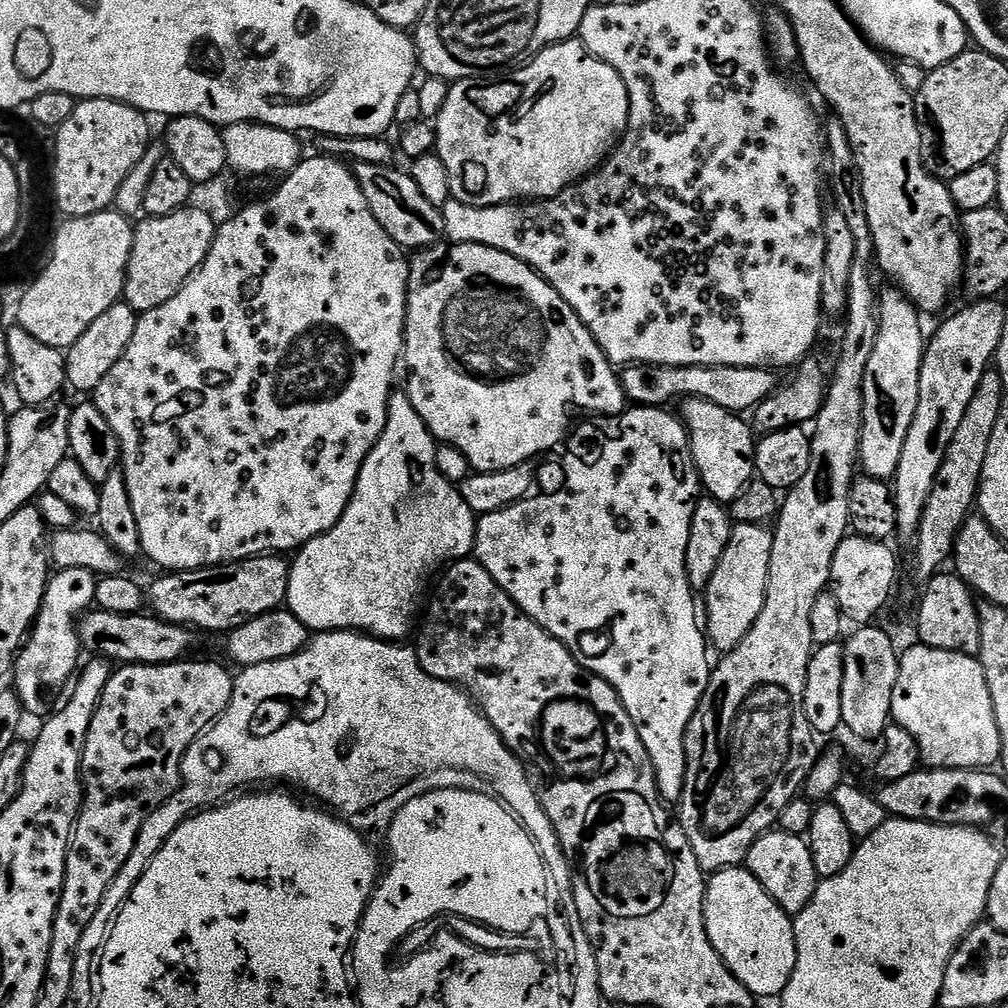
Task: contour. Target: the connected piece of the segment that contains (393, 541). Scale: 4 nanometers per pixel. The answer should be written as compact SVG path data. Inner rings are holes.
M396 390L388 398L388 417L386 426L378 438L376 445L370 450L362 470L358 474L358 482L342 518L335 526L324 532L320 536L315 536L309 544L304 545L295 553L296 561L291 561L288 570L288 599L286 601L287 611L292 612L311 630L313 633L321 632L362 632L369 636L374 636L378 640L389 642L400 642L405 638L404 635L412 628L412 615L416 612L416 595L420 592L420 583L424 580L427 572L435 570L439 564L443 566L451 565L453 562L463 560L473 555L476 547L476 522L477 515L462 502L462 494L459 487L452 484L442 474L436 465L436 450L438 444L434 439L432 431L422 422L418 410L414 410L414 402L410 402L407 391Z

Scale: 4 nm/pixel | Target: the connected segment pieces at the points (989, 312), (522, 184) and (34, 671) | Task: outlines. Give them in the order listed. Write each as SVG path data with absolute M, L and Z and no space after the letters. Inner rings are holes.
M996 298L968 302L972 304L954 313L933 336L931 333L927 341L918 386L918 410L910 434L906 434L902 462L898 462L894 477L896 536L899 539L915 541L922 522L922 510L926 510L926 498L930 498L934 478L938 478L938 466L942 466L946 446L962 423L966 406L970 406L970 398L974 398L974 390L978 390L978 382L982 382L984 373L996 359L1002 330L1006 326L1000 302Z
M573 38L542 49L523 66L517 67L499 78L455 81L448 89L446 103L442 105L442 110L436 116L434 127L436 132L434 151L442 158L442 162L446 162L446 174L450 174L452 199L476 208L489 208L513 202L548 200L552 196L557 196L562 190L566 190L569 184L575 184L577 180L583 180L585 176L595 172L620 143L624 133L628 131L628 91L626 82L622 82L622 78L618 74L618 70L614 70L614 66L610 66L599 60L594 54L590 54L581 40Z
M65 568L53 571L48 577L40 613L36 616L36 623L32 625L24 647L17 652L14 665L14 691L29 717L47 717L61 703L70 681L77 675L82 657L78 617L93 607L97 579L90 570Z

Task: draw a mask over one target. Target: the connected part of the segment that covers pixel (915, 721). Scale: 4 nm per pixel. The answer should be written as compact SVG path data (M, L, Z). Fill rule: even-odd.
M919 642L913 644L913 648L908 648L905 652L903 649L900 656L898 682L894 682L892 695L892 720L910 730L910 734L914 734L914 742L918 742L921 761L930 768L988 770L999 765L998 722L994 718L994 702L990 698L990 686L986 686L986 674L979 659L950 650L934 650Z

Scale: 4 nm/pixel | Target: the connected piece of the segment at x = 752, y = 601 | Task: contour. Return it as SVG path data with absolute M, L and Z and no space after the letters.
M736 524L733 527L726 554L722 554L722 562L718 562L714 578L710 578L708 587L702 592L703 607L704 604L708 607L706 636L711 647L715 651L717 648L720 654L733 652L742 638L746 638L754 622L758 622L758 614L762 614L762 606L766 602L771 553L772 532L765 525Z

